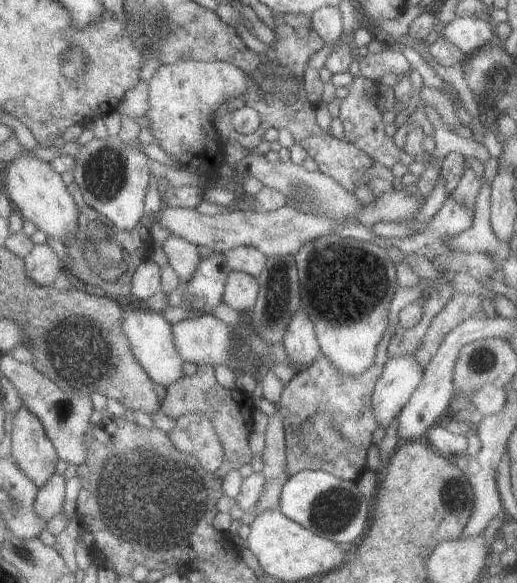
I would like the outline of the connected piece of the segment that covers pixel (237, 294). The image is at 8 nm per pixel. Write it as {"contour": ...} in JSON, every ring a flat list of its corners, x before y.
{"contour":[[230,271,221,293,221,302,232,311,240,312,252,306,257,291,258,284,254,277,241,271]]}

